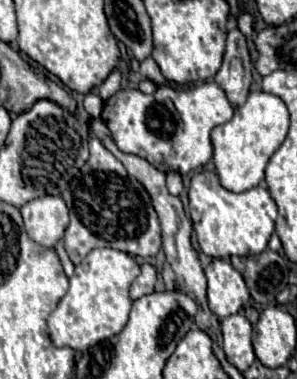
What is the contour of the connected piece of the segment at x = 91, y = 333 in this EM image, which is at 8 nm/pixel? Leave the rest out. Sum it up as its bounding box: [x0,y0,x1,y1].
[48,248,140,350]

